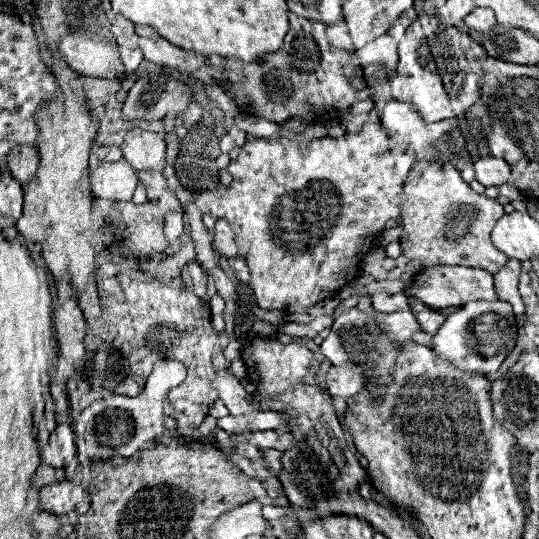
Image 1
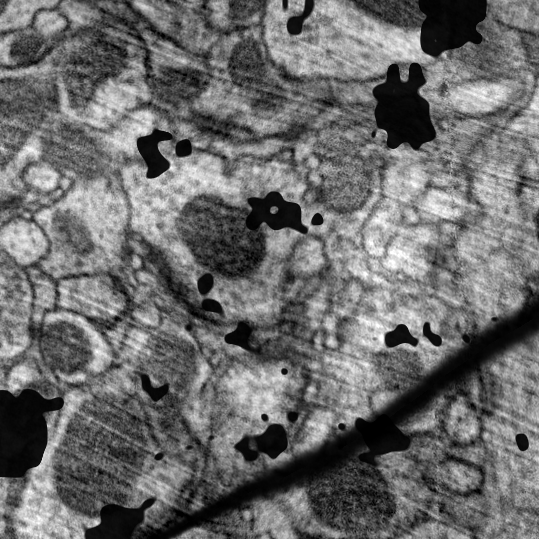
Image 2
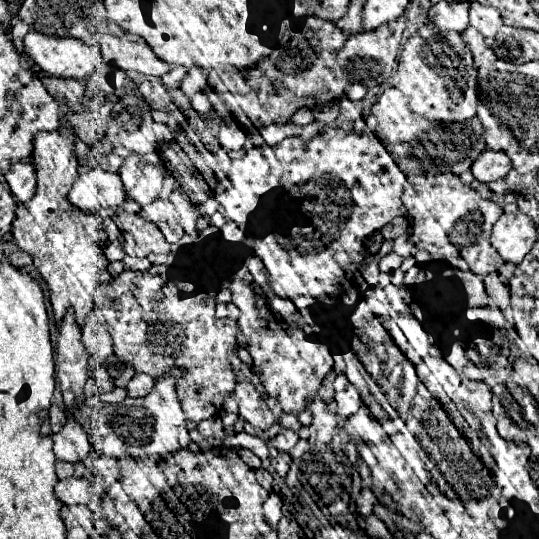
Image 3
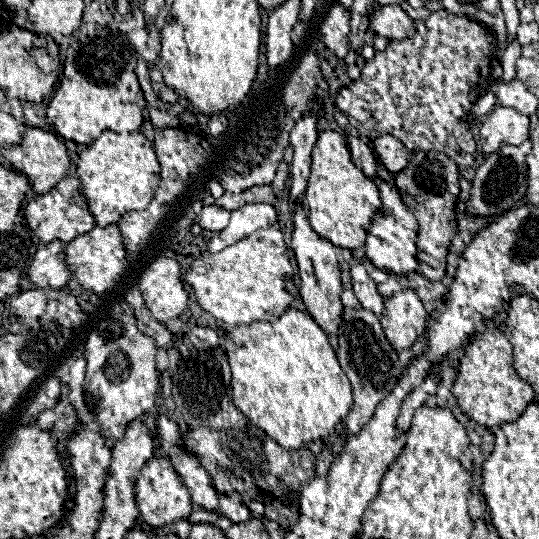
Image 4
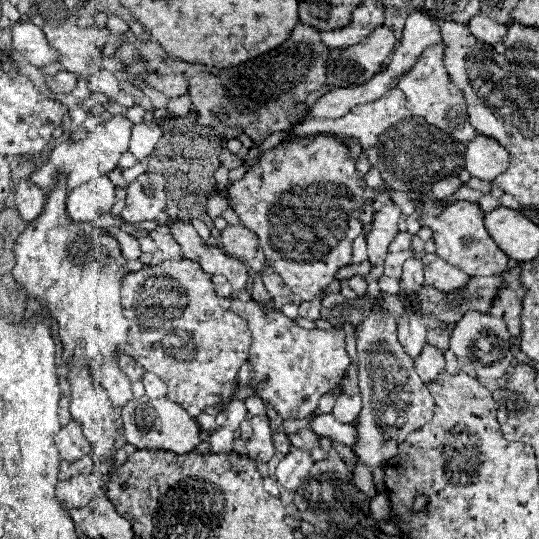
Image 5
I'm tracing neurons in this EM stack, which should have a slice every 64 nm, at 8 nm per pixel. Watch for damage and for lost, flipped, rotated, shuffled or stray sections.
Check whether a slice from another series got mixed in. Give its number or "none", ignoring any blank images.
4

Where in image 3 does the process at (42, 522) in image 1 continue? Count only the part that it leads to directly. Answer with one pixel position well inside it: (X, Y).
(82, 524)

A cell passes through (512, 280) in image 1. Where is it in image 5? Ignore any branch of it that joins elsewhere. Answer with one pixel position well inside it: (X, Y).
(509, 306)

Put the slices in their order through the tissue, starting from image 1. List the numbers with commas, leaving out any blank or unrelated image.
1, 2, 3, 5

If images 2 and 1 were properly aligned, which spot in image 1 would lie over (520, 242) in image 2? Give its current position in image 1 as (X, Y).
(42, 215)

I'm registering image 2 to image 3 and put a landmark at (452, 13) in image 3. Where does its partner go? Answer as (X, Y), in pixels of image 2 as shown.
(85, 19)

